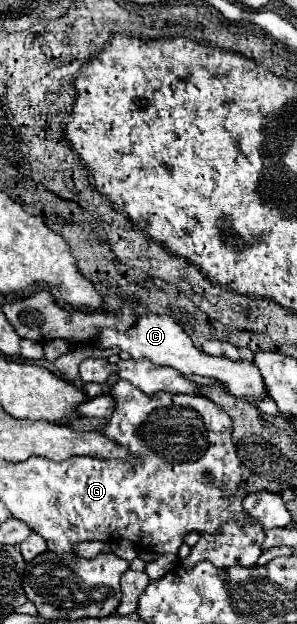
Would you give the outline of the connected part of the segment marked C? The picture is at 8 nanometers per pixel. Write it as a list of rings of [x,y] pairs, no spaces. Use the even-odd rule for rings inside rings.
[[[145,314],[137,320],[137,324],[127,330],[127,332],[117,332],[117,330],[103,330],[99,340],[95,342],[99,348],[111,348],[119,346],[121,350],[129,352],[133,360],[147,358],[157,366],[171,366],[181,374],[199,374],[207,378],[215,378],[225,384],[229,394],[233,394],[239,400],[251,398],[251,400],[261,400],[267,396],[265,392],[265,382],[259,372],[259,368],[253,362],[245,360],[229,360],[229,358],[219,358],[219,356],[209,356],[203,350],[197,350],[191,342],[191,338],[185,334],[185,330],[171,318],[171,316],[157,316],[157,314]]]

